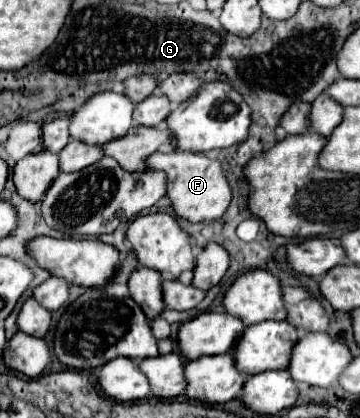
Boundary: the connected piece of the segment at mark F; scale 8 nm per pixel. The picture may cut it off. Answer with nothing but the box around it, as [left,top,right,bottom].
[147,149,231,223]

